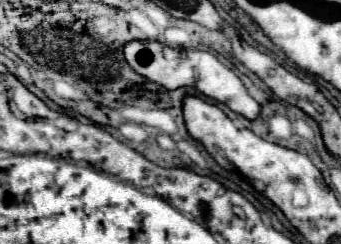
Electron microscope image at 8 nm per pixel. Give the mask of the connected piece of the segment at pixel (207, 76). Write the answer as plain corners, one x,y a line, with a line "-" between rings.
131,41
125,45
123,49
127,63
143,77
147,77
149,81
173,91
179,87
195,87
197,91
205,93
207,97
225,103
231,111
247,117
249,121
257,119
257,115
261,115
261,105
247,93
245,85
241,83
241,79
227,69
215,55
207,53
207,51
199,51
199,49
171,49
167,45
161,43
149,43
143,45
139,41

